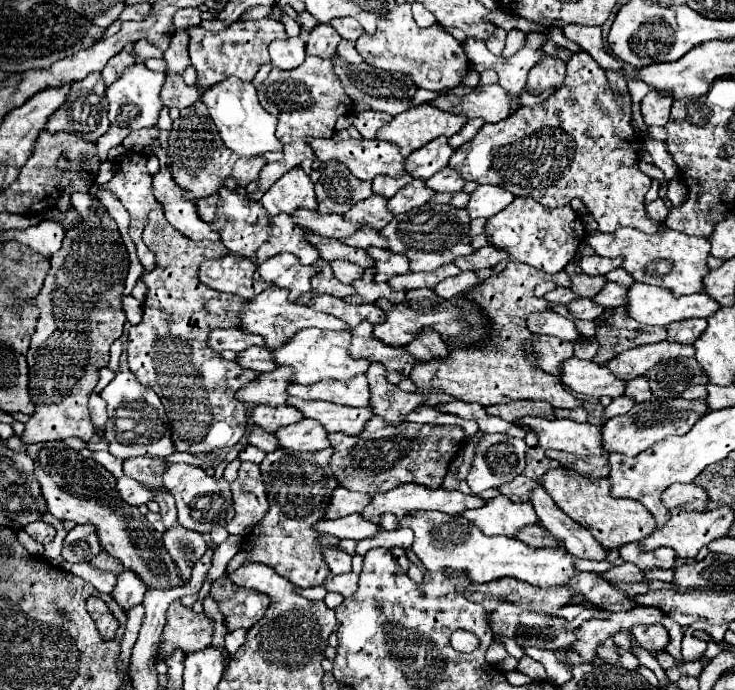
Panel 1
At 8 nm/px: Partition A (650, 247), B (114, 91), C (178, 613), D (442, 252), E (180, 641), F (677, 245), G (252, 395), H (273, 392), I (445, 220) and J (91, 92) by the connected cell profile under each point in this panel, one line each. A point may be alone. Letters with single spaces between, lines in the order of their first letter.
A F
B
C E
D I
G H
J

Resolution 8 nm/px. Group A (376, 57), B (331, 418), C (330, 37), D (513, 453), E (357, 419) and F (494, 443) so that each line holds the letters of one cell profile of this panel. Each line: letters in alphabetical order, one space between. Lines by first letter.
A
B E
C
D F

